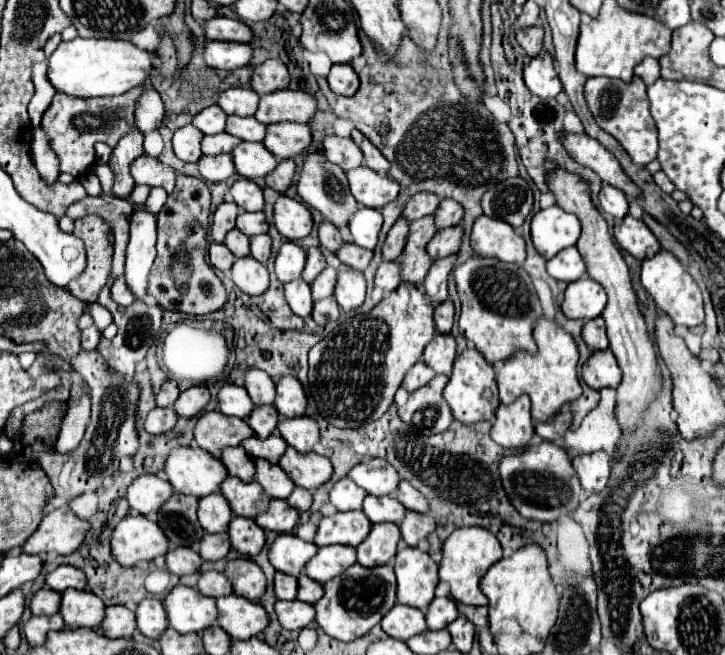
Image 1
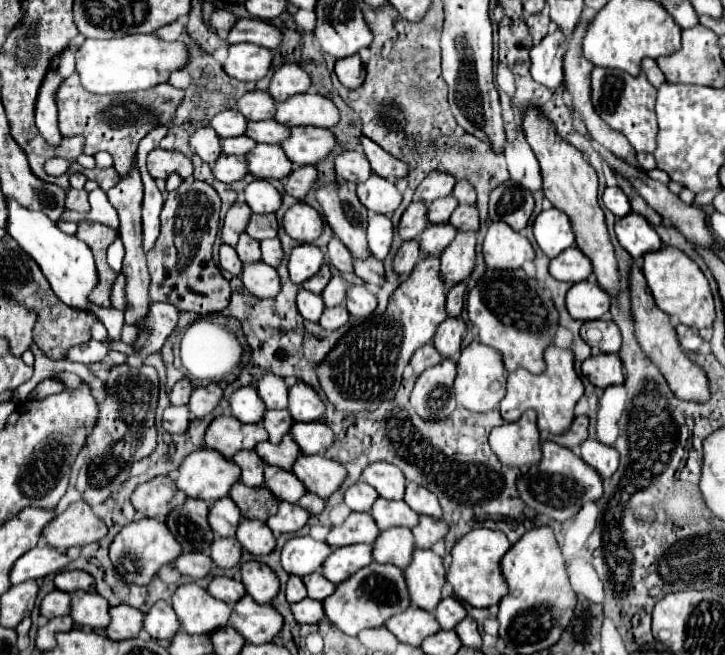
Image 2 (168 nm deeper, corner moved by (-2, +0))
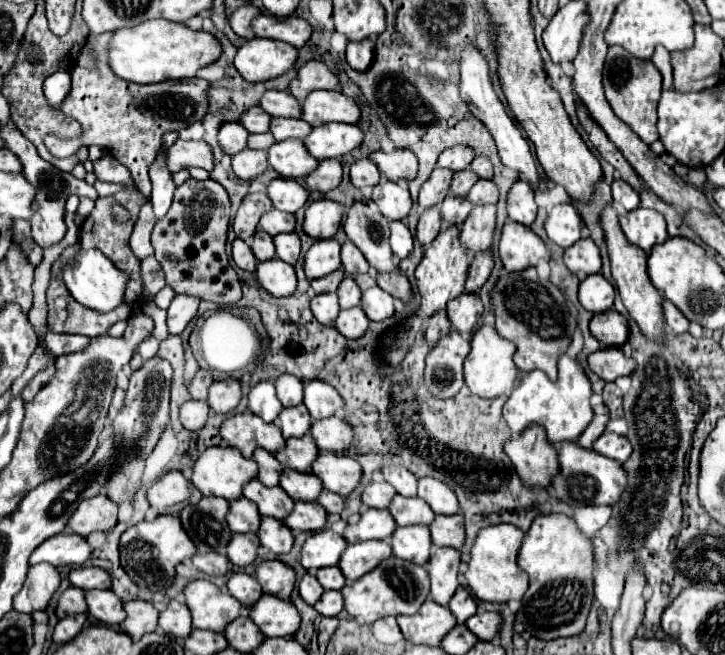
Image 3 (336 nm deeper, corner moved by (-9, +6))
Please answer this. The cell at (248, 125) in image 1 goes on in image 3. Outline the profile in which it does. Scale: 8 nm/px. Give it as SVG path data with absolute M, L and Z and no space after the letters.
M272 118L270 132L274 140L286 140L286 138L302 138L306 132L310 132L310 124L306 124L300 118Z

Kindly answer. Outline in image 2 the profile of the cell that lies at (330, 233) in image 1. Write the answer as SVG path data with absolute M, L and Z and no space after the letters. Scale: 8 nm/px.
M333 238L327 248L329 248L329 260L339 272L353 272L353 256L339 238Z

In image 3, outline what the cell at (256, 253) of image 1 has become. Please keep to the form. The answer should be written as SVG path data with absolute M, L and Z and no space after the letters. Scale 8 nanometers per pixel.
M290 232L290 234L276 234L274 236L274 246L276 246L276 256L288 264L296 264L300 256L300 238Z

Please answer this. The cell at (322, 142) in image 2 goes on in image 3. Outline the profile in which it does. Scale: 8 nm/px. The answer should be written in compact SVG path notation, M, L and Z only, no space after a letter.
M330 122L312 128L312 132L304 138L304 144L316 160L324 160L344 156L346 152L354 150L362 142L362 138L364 134L358 126Z

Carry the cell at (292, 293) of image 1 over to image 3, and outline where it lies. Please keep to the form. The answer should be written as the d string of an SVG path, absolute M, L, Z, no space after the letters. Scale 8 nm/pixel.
M330 292L330 294L318 294L318 296L314 296L310 300L310 308L312 308L314 318L320 324L330 324L330 322L334 322L334 316L338 316L338 312L340 312L338 296L334 292Z

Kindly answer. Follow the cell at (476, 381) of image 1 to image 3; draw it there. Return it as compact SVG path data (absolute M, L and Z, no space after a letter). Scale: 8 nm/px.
M480 326L472 338L472 350L464 362L464 382L472 394L480 398L498 398L502 394L510 394L514 388L514 380L518 368L512 362L512 354L516 352L514 344L500 338L494 326Z

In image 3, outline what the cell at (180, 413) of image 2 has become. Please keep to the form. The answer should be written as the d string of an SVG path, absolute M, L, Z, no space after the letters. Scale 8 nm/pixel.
M188 400L180 406L180 422L186 430L200 430L206 424L208 412L210 412L210 408L206 402Z

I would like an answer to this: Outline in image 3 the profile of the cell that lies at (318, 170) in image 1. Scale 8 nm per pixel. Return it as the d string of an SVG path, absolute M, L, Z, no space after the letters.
M372 200L354 202L350 206L344 220L344 232L378 272L396 270L388 244L388 220L380 214Z

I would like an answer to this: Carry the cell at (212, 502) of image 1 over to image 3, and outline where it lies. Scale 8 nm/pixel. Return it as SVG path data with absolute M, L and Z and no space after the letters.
M240 496L234 502L230 502L226 522L232 532L256 532L258 524L260 524L258 508L254 508L254 504L250 504L250 500Z

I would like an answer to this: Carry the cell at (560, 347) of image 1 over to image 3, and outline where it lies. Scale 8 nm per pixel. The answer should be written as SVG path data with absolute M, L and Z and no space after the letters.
M562 354L558 360L558 380L552 382L542 370L532 370L522 376L520 384L512 390L510 398L504 404L504 418L514 434L520 434L530 424L540 424L548 432L548 440L552 444L564 442L564 440L576 440L586 424L592 420L592 408L590 408L590 380L580 368L578 360L570 358L568 354Z

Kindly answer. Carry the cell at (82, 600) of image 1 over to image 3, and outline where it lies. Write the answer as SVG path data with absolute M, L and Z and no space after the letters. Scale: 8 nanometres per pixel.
M88 590L86 592L88 612L108 626L116 626L126 618L122 600L112 590Z

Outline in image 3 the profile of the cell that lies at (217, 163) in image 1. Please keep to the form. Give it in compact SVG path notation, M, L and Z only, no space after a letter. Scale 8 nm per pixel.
M242 150L232 156L232 170L240 180L252 180L268 168L266 150Z

